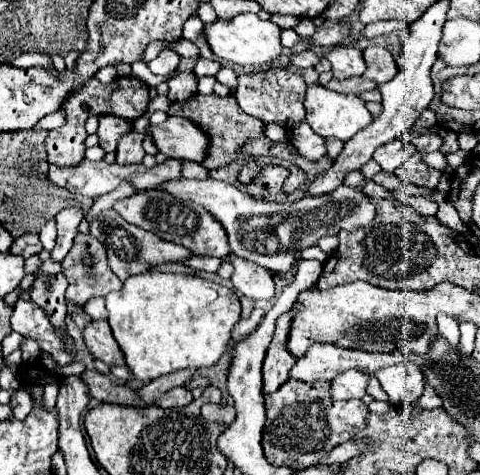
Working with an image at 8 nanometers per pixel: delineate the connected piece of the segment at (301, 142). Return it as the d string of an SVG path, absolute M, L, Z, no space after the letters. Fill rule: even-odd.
M301 123L299 127L293 127L289 131L289 141L297 149L297 153L303 159L307 159L307 161L317 161L317 159L321 159L321 157L327 155L325 139L323 137L317 137L313 133L313 129L309 129L307 123Z

